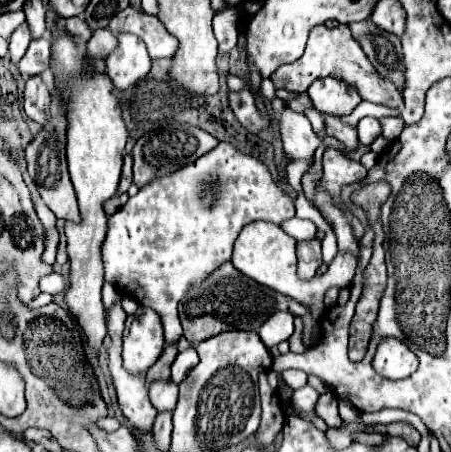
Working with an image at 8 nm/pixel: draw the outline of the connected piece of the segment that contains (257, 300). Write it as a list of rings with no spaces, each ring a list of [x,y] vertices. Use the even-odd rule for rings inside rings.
[[[223,263],[213,275],[209,275],[203,283],[193,287],[183,297],[183,301],[179,301],[179,319],[181,319],[181,325],[183,325],[183,335],[191,343],[201,343],[201,341],[205,341],[213,335],[219,335],[221,331],[229,331],[229,327],[231,329],[257,331],[267,321],[267,317],[271,317],[271,313],[275,313],[275,311],[289,311],[291,315],[297,315],[297,317],[303,319],[305,347],[309,347],[307,341],[311,341],[311,333],[313,333],[313,327],[315,327],[311,311],[291,297],[285,297],[281,293],[275,295],[273,289],[263,287],[263,285],[259,287],[257,281],[239,273],[233,267],[233,263]],[[225,313],[229,313],[229,315],[225,315]],[[225,319],[231,319],[231,325]]]

